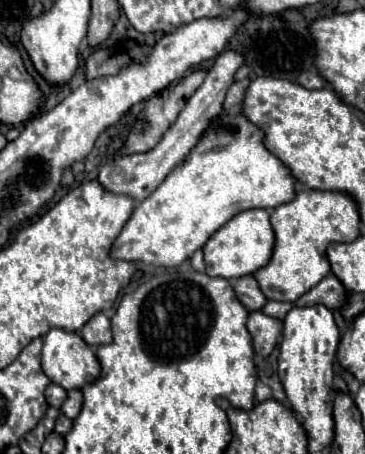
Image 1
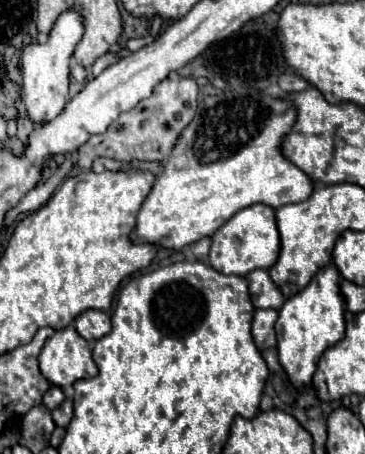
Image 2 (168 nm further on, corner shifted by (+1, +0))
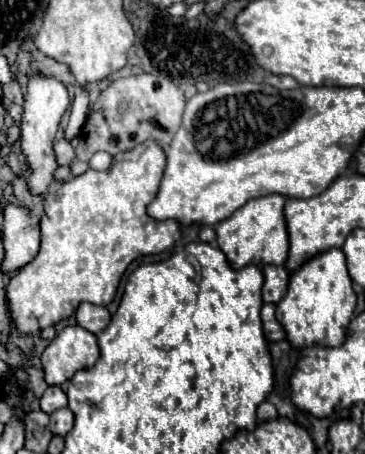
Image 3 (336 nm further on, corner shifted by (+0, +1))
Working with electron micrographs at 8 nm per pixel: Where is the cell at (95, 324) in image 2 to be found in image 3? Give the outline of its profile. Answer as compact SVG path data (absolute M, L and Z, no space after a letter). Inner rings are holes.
M84 302L76 310L76 322L78 322L78 326L82 326L88 332L98 336L110 324L110 312L104 306L94 306L94 304Z

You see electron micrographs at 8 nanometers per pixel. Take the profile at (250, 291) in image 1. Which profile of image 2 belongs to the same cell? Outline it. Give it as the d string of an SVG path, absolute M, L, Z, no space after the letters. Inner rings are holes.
M255 269L247 275L251 301L257 309L279 309L285 301L279 287L271 281L267 269Z

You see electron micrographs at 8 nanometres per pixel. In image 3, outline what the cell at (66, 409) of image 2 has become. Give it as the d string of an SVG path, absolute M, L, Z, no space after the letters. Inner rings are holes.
M60 408L50 414L50 428L58 436L66 436L72 430L74 424L74 414L70 408Z

